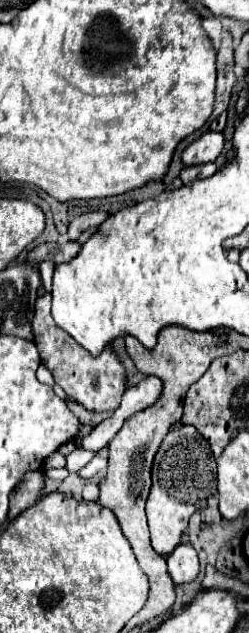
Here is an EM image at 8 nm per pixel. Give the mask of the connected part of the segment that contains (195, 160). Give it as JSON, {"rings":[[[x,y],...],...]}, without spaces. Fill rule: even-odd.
{"rings":[[[205,131],[201,137],[197,137],[191,145],[185,147],[181,159],[185,165],[201,165],[215,161],[219,153],[223,151],[223,135],[217,131]]]}

